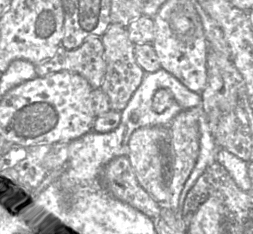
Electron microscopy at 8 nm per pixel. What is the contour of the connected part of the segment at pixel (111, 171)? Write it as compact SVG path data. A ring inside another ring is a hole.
M128 156L109 161L100 175L102 186L116 199L130 205L147 217L158 217L161 207L139 184Z

